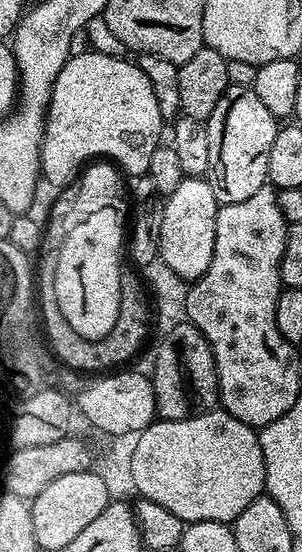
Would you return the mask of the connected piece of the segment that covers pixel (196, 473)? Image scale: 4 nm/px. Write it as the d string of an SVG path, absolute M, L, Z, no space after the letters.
M199 412L180 421L157 420L138 440L132 461L138 497L160 503L184 523L225 521L232 523L253 501L263 496L266 487L266 464L258 433L230 413Z

